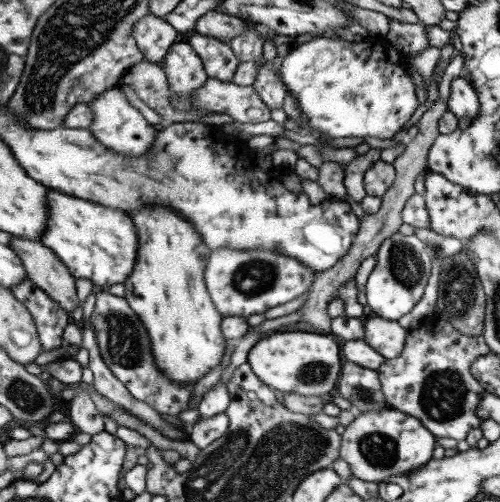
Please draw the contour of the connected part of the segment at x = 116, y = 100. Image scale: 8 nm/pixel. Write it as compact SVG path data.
M112 87L110 91L102 93L102 95L96 95L90 103L86 103L92 113L94 113L94 121L92 125L88 127L88 131L94 133L94 137L108 149L116 151L116 155L124 155L128 159L138 159L142 153L148 153L152 143L154 143L154 137L156 137L156 131L152 125L148 125L142 117L142 113L138 109L134 109L126 99L124 99L124 93L118 87Z

